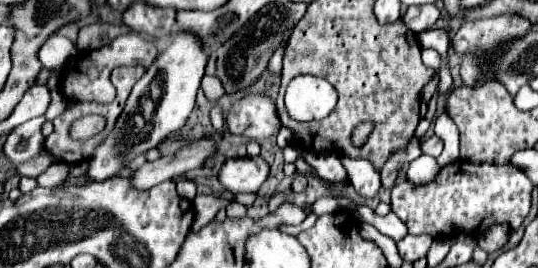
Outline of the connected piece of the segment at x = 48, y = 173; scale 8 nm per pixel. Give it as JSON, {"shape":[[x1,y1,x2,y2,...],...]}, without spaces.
{"shape":[[67,163,52,164,39,177,37,182,39,186,52,188,62,183,69,175,70,165]]}

